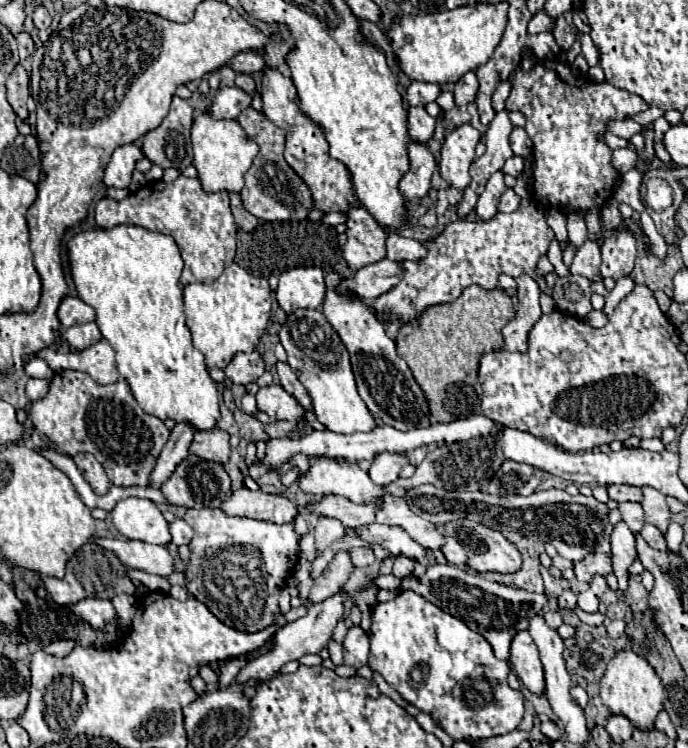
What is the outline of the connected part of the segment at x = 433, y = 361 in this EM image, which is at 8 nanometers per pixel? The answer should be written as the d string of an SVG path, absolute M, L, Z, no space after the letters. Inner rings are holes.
M473 284L465 288L455 302L431 306L415 324L403 324L399 328L395 340L397 352L425 392L429 410L437 422L481 414L483 390L477 382L479 358L503 347L501 328L513 316L513 302L503 290L485 290Z

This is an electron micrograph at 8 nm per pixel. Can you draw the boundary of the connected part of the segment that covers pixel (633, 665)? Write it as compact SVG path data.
M619 652L605 670L605 676L599 682L601 688L601 700L603 704L619 716L625 716L627 720L631 720L631 724L637 730L643 732L651 732L655 728L655 720L657 714L663 710L663 700L665 700L665 692L661 686L661 680L657 678L655 670L647 664L645 658L633 654L633 652Z

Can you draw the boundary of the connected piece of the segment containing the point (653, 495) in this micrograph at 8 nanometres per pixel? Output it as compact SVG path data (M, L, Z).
M645 486L641 490L643 490L641 506L645 510L645 520L649 524L657 526L661 532L665 532L667 526L669 526L669 520L671 520L671 512L669 512L669 508L665 504L665 496L659 490L649 488L649 486Z

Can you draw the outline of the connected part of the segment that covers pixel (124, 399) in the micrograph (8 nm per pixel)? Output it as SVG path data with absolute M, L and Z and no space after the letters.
M77 370L57 372L47 396L31 406L29 416L33 428L45 434L61 454L93 454L115 486L147 486L157 456L169 440L169 430L163 420L139 408L125 380L101 386L89 374Z

